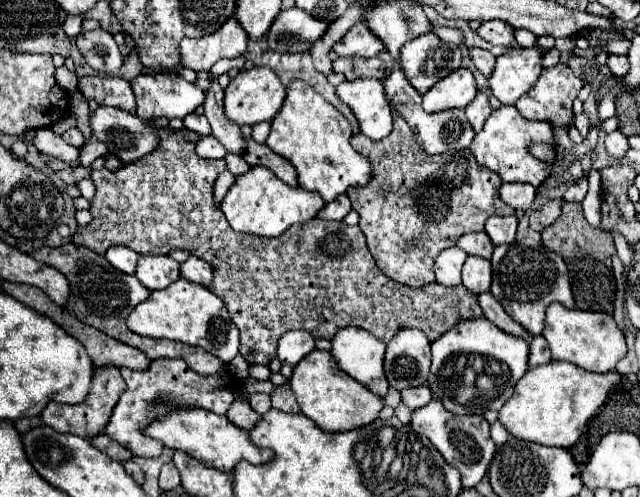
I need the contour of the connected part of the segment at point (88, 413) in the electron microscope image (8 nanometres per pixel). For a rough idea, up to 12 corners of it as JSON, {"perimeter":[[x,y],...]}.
{"perimeter":[[117,367],[95,369],[79,405],[51,401],[41,419],[85,439],[105,431],[125,381]]}

